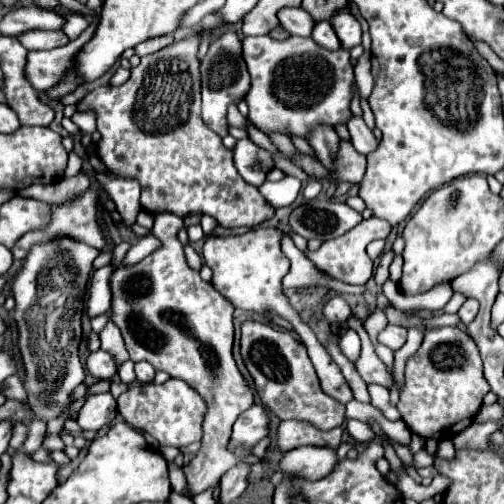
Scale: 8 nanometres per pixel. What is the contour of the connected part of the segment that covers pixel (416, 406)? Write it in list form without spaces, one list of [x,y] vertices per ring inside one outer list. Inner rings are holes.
[[[460,328],[430,330],[422,346],[406,362],[406,386],[400,394],[398,410],[406,426],[422,438],[452,440],[468,428],[482,406],[482,398],[490,392],[482,372],[482,360],[474,340]],[[448,362],[462,362],[452,366]]]

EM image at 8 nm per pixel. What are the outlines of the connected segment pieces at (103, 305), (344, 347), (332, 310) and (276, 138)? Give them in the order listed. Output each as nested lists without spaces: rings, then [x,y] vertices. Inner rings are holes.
[[[112,266],[94,270],[94,274],[90,278],[88,298],[86,298],[88,318],[96,318],[100,314],[110,312],[110,274],[112,274]]]
[[[348,330],[344,336],[340,336],[340,350],[352,362],[358,360],[358,356],[360,356],[360,338],[358,338],[358,334],[354,330]]]
[[[340,296],[332,298],[326,306],[324,306],[324,314],[330,322],[344,322],[350,318],[350,306],[346,304],[346,300],[342,300]]]
[[[272,133],[269,135],[269,138],[272,138],[272,142],[274,142],[274,144],[278,144],[278,146],[280,146],[280,150],[282,150],[282,152],[286,152],[288,156],[294,156],[294,152],[298,152],[298,150],[296,150],[296,146],[292,144],[292,140],[290,140],[286,135]]]

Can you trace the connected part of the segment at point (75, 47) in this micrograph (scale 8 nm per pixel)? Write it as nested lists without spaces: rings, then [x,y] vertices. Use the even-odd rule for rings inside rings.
[[[92,22],[92,28],[84,30],[78,40],[68,42],[62,48],[30,50],[26,56],[26,80],[30,80],[30,84],[34,84],[34,88],[38,90],[48,90],[58,84],[62,80],[62,74],[70,66],[70,58],[90,40],[94,28],[96,22]]]

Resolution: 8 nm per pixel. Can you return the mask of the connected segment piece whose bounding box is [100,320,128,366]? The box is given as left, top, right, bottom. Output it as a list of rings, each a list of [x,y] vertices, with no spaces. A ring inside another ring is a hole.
[[[110,320],[108,326],[100,332],[100,342],[102,342],[102,350],[110,352],[114,356],[114,362],[120,366],[122,362],[128,360],[128,352],[124,348],[124,340],[120,330],[114,326],[114,322]]]

